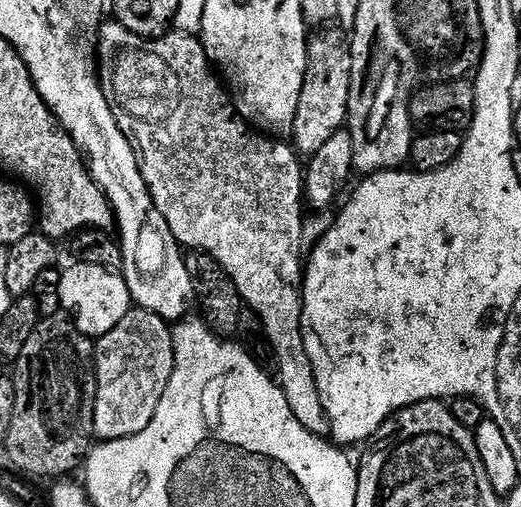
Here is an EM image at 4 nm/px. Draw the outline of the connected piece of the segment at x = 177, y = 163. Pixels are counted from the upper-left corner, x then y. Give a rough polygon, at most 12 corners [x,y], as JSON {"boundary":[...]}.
{"boundary":[[197,35],[147,189],[257,314],[275,379],[327,431],[301,332],[302,160],[237,112]]}

